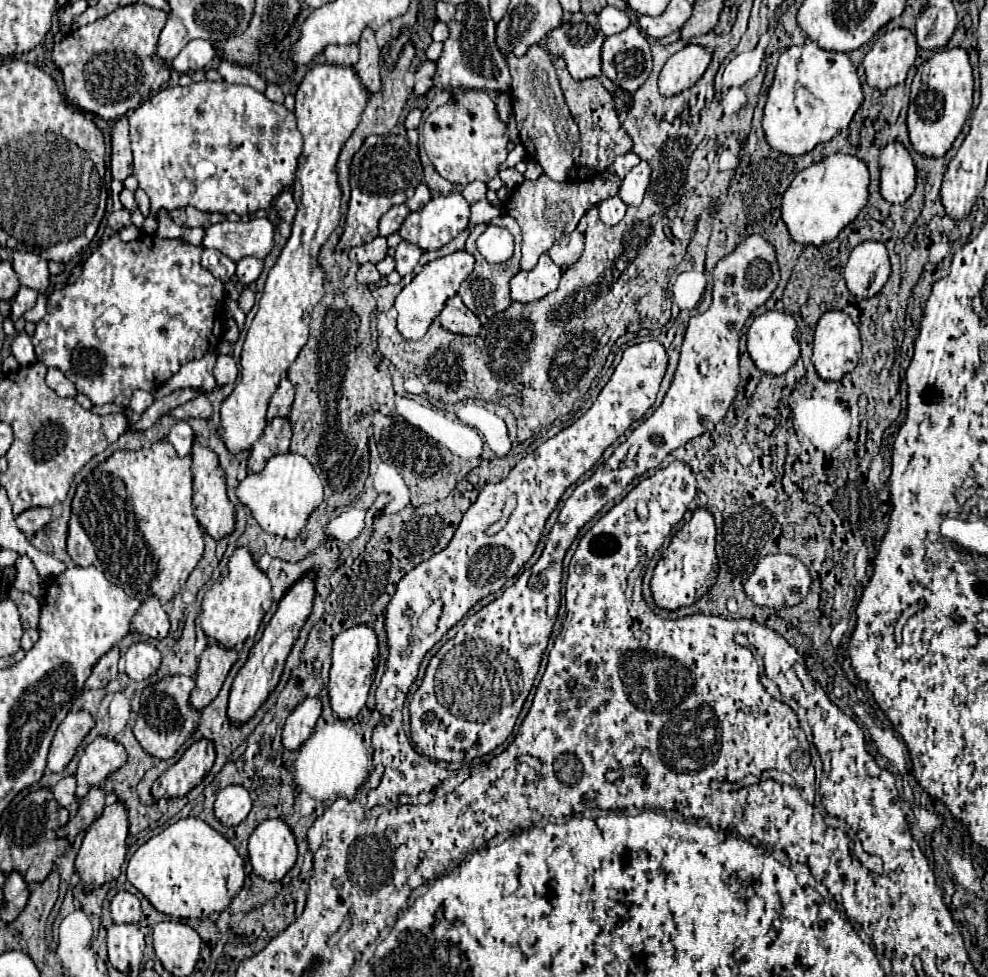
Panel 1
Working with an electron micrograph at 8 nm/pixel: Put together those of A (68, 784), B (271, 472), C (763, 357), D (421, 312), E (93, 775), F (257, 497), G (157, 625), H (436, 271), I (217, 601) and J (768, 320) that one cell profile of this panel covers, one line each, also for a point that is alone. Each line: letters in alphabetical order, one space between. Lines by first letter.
A
B F
C J
D H
E
G
I

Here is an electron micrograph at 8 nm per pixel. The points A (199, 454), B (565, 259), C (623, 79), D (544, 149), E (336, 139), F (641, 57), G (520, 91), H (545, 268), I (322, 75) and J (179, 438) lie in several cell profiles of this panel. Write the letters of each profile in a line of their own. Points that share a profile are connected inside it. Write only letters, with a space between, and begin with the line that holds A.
A
B
C F
D G
E I
H
J

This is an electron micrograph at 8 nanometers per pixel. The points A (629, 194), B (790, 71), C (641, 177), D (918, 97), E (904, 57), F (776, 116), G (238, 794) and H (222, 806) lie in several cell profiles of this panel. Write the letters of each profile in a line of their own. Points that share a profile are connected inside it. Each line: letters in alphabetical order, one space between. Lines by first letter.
A C
B F
D
E
G H

